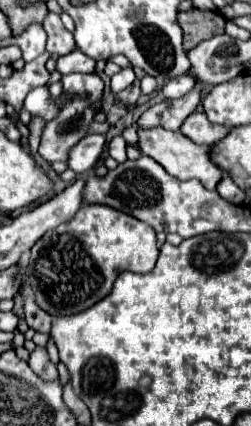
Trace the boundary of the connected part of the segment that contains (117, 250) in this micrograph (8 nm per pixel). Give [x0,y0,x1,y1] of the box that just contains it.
[26,204,160,316]

